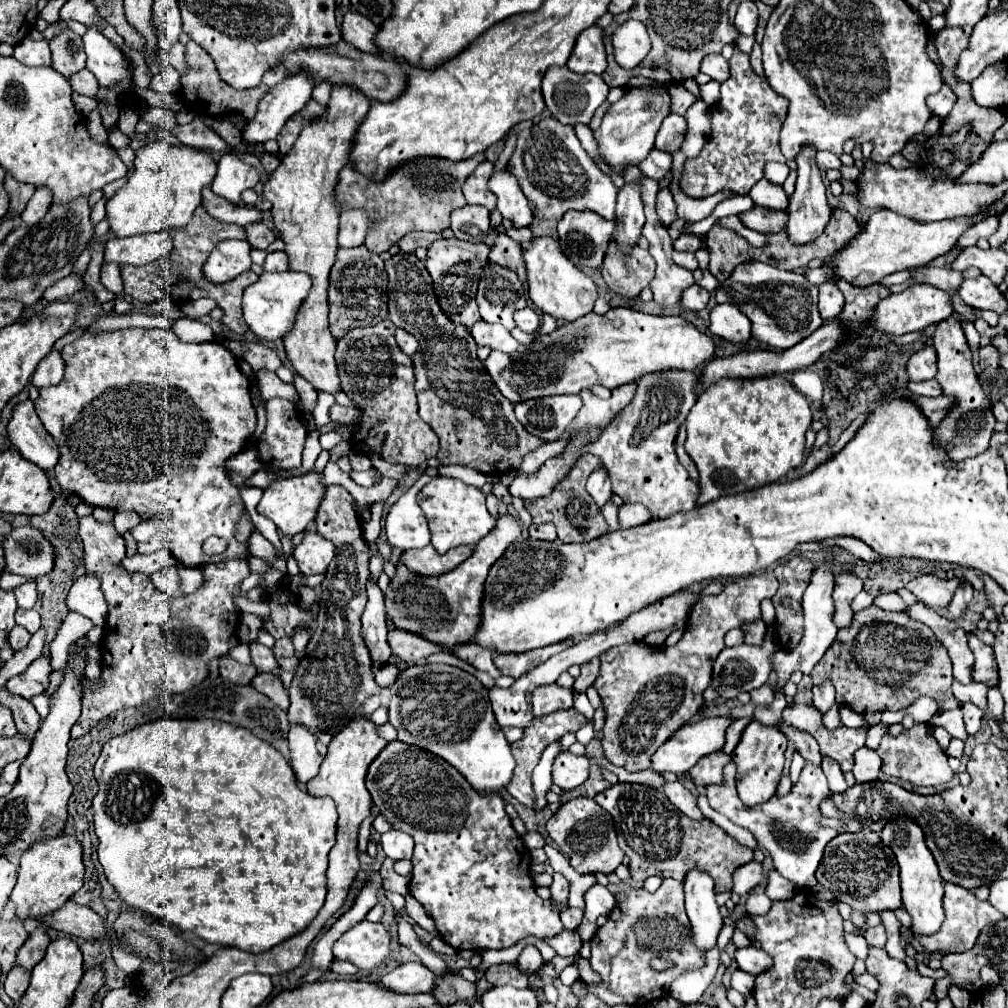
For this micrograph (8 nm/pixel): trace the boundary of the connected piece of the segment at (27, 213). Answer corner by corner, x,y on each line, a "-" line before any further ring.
37,187
33,197
29,199
25,211
21,213
23,223
27,223
27,225
39,223
43,219
43,215
47,213
49,205
51,205
51,191
47,191
47,187

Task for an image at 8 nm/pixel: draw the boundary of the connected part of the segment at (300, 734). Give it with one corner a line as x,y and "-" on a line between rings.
293,725
289,729
289,749
291,749
291,767
301,785
311,781
319,773
323,757
315,749
315,735
303,725

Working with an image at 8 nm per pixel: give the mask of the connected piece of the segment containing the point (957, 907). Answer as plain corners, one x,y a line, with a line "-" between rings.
945,883
945,895
943,895
943,909
945,909
945,921
941,929
935,935
915,935
913,937
927,949
927,951
947,951
947,953
963,953
971,949
981,933
981,929
989,923
995,923
1003,919
1003,913
995,911
991,903
979,901
971,889
955,887
955,883

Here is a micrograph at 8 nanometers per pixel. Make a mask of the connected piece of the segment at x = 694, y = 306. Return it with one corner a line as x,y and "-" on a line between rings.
691,285
689,289
683,291
681,307
691,309
691,311
701,311
701,309
707,307
707,303
709,303
709,291
705,291
703,287

